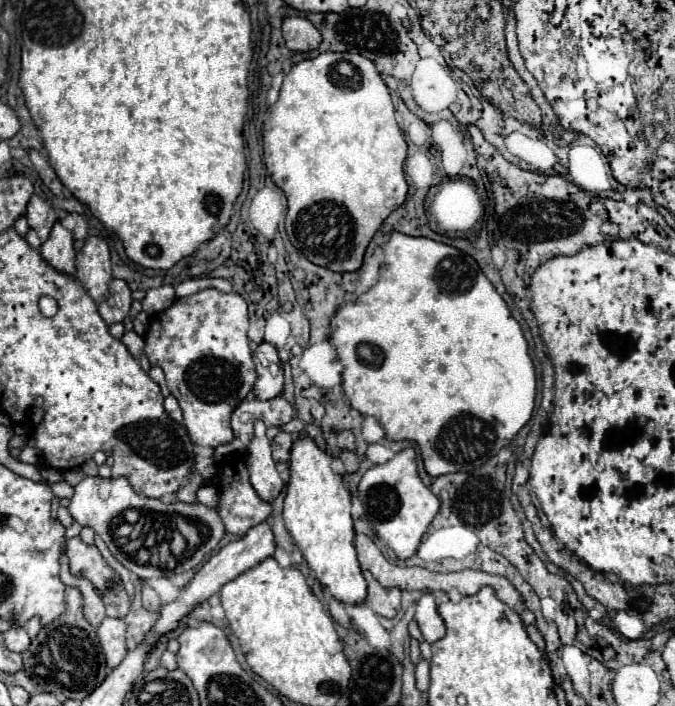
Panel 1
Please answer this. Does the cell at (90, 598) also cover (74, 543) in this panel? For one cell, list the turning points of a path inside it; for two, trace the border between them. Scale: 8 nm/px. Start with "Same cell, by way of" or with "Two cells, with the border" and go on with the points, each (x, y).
Two cells, with the border (64, 545), (67, 547), (70, 573), (89, 579), (94, 584), (94, 587), (99, 590)

